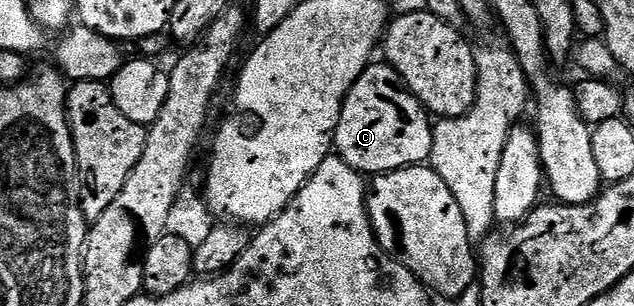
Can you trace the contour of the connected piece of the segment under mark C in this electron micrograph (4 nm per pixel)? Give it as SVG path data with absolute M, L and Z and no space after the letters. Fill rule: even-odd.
M372 63L353 83L341 107L333 145L349 167L364 175L378 175L424 164L431 156L432 128L432 118L408 91L395 68L386 63Z

